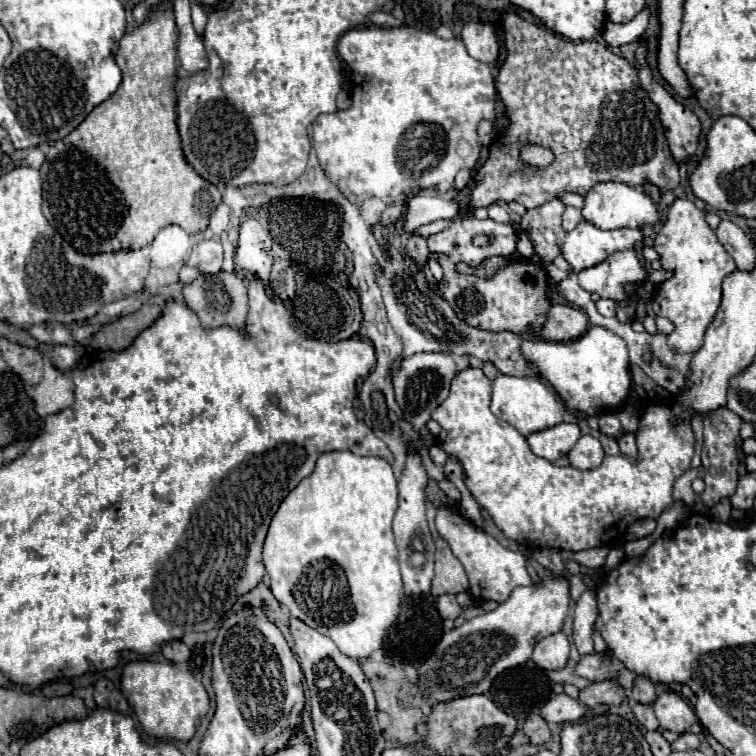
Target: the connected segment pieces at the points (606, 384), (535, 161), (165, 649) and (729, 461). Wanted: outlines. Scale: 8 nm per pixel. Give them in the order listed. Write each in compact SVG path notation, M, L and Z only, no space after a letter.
M590 326L588 332L570 342L524 340L524 356L540 368L540 374L562 396L568 408L588 416L600 414L602 408L616 408L630 390L630 358L622 338L600 326Z
M529 143L521 147L520 157L523 161L539 167L547 167L554 160L554 155L549 149Z
M172 640L172 642L162 646L162 654L170 662L178 664L178 662L186 662L190 658L190 648L184 642L180 642L180 640Z
M728 408L712 410L704 416L704 446L702 446L702 466L704 466L704 482L706 490L702 492L704 506L712 508L720 498L730 498L738 484L738 454L736 454L736 438L740 432L742 418Z

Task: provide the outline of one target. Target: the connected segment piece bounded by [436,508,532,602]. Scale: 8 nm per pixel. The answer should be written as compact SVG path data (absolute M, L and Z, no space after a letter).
M440 508L436 514L436 528L438 534L450 544L454 556L464 564L470 588L468 594L474 600L496 600L504 602L516 586L530 586L532 580L526 572L526 558L520 552L510 552L508 548L500 546L496 538L486 534L484 530L476 528L472 522L464 520L458 510Z

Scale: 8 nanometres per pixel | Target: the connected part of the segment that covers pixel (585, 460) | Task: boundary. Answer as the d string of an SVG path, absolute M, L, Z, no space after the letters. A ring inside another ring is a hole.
M586 434L568 452L568 458L570 458L570 464L574 468L578 468L578 470L590 470L590 468L598 468L602 464L604 450L602 450L602 444L600 444L598 438Z

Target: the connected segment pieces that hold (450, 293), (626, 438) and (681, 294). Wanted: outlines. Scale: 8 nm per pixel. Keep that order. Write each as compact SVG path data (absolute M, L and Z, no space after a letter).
M430 254L444 270L444 278L438 284L444 300L466 320L470 326L498 332L510 330L518 334L534 334L544 328L544 322L550 312L548 298L548 272L542 264L532 260L508 260L506 266L490 278L480 278L474 274L462 274L456 270L456 264L448 260L446 254Z
M626 432L624 436L620 436L618 446L620 446L622 454L634 458L636 456L636 436L634 436L634 432Z
M680 198L670 206L668 218L656 236L654 248L660 254L662 266L672 270L674 278L660 284L652 310L656 316L664 316L674 324L674 332L668 334L668 346L674 352L694 354L702 346L704 330L718 310L722 298L722 280L736 268L734 258L718 242L714 230L704 220L704 212L696 208L692 200Z

